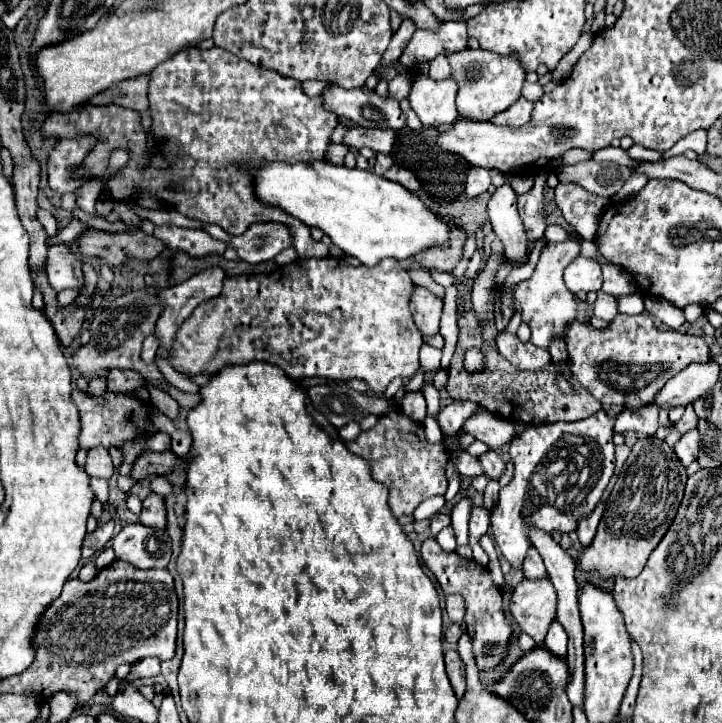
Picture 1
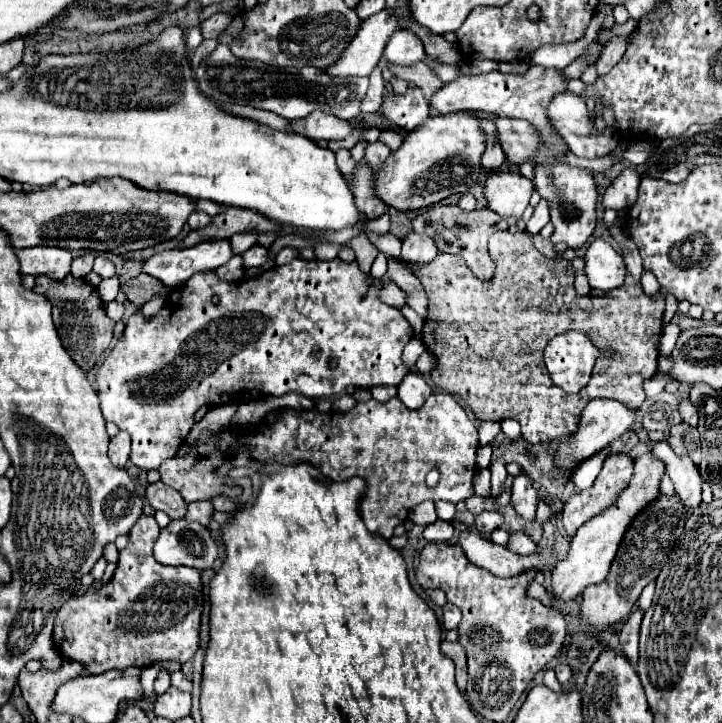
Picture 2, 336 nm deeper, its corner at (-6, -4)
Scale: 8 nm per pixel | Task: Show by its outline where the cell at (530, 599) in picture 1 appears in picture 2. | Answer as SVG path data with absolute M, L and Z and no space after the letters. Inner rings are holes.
M644 453L634 459L632 481L630 481L628 489L622 493L622 497L618 497L618 503L614 507L606 509L604 513L600 513L598 517L590 519L586 525L582 525L578 529L578 533L572 537L570 551L568 551L566 559L556 563L556 567L552 571L552 581L550 581L550 591L552 591L554 601L572 601L588 585L602 583L606 579L610 563L618 551L618 545L620 545L622 535L628 529L630 521L636 517L638 511L642 511L642 505L648 505L658 495L662 471L664 471L664 463L658 457L654 457L652 453Z

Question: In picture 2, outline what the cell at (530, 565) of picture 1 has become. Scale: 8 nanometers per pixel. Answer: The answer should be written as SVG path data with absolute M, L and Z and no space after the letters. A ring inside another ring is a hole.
M516 531L510 535L510 541L508 541L508 549L518 553L518 555L530 555L536 551L536 543L522 531Z

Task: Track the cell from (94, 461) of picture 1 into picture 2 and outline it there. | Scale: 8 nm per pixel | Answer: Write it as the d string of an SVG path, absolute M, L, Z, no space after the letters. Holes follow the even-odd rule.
M120 431L116 437L110 439L110 449L108 449L108 457L116 467L126 467L128 463L128 455L130 455L130 435Z

